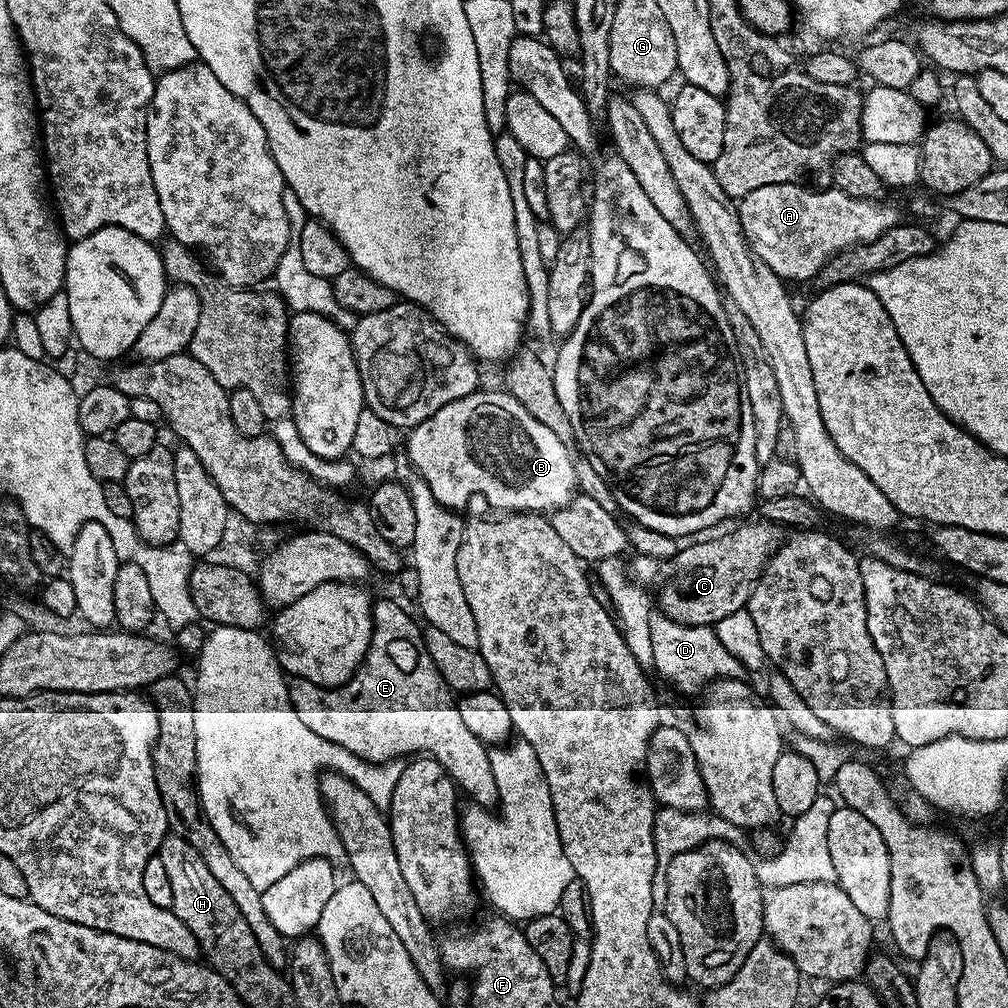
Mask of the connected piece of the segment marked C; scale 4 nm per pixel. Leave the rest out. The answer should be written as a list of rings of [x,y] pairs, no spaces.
[[[759,523],[744,524],[733,532],[724,532],[721,536],[714,537],[713,540],[700,538],[695,542],[685,543],[688,545],[672,560],[672,577],[659,585],[659,612],[686,626],[715,626],[734,611],[747,609],[750,594],[760,581],[768,559],[782,543],[781,525]]]

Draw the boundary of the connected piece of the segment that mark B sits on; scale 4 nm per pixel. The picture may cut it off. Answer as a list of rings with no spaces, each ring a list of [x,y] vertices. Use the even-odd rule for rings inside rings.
[[[477,390],[466,394],[466,398],[458,398],[454,402],[446,402],[442,410],[434,410],[430,418],[426,418],[420,424],[416,424],[407,433],[408,436],[408,460],[407,463],[428,483],[434,498],[444,508],[461,510],[471,502],[472,496],[484,496],[484,500],[495,511],[500,514],[511,514],[514,512],[539,512],[541,514],[551,514],[558,508],[565,508],[568,503],[577,495],[578,487],[574,474],[574,462],[572,461],[573,453],[562,444],[557,434],[554,434],[549,427],[544,426],[538,418],[534,418],[530,411],[522,402],[511,396],[508,391],[499,390],[499,392],[484,392]]]

